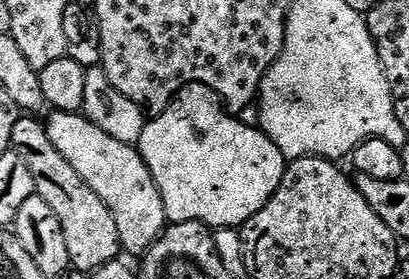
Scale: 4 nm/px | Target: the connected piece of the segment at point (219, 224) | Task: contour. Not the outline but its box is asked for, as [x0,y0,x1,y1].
[139,85,285,230]

